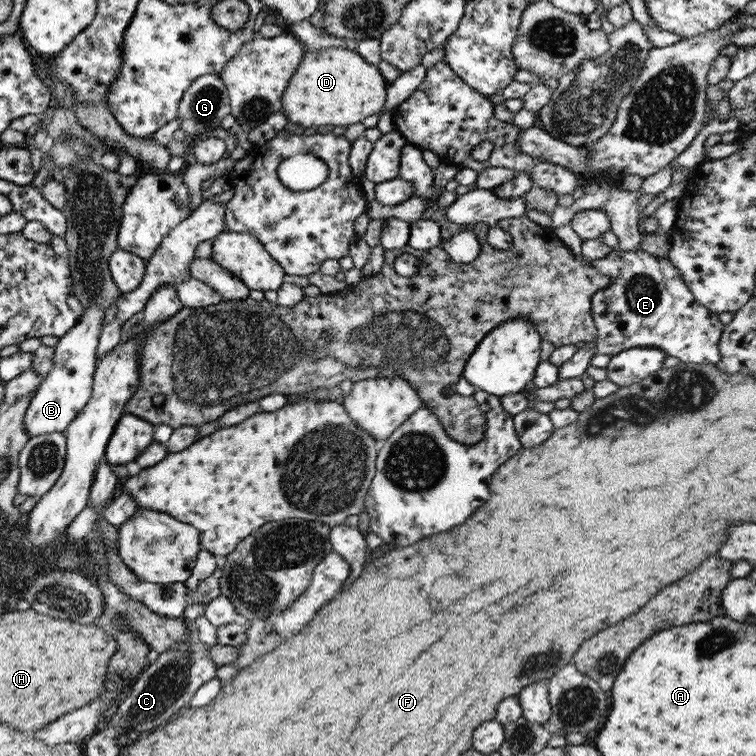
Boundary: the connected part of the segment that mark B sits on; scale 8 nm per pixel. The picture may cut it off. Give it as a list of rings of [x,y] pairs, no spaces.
[[[100,306],[86,308],[76,326],[58,339],[55,346],[54,366],[47,375],[43,376],[43,381],[35,391],[24,414],[23,425],[30,436],[52,432],[64,433],[90,400],[94,373],[98,364],[97,346],[100,333],[103,331],[104,313]]]

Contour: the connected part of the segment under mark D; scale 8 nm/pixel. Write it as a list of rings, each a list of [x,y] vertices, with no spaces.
[[[345,47],[307,51],[282,96],[282,112],[290,122],[304,128],[344,126],[367,122],[386,103],[388,83],[378,67],[366,62],[356,50]]]

